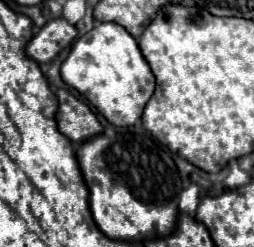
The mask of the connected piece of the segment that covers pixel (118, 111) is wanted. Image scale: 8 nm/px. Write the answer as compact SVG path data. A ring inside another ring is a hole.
M96 23L94 29L78 37L60 67L60 75L68 87L80 91L80 95L86 97L90 105L116 127L134 125L156 87L154 75L146 59L140 55L138 43L116 23Z

